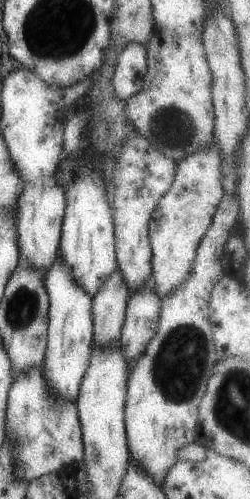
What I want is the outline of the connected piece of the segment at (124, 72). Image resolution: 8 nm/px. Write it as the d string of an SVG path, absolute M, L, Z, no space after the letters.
M126 43L115 60L111 85L117 99L126 100L140 90L147 69L147 52L140 43Z

